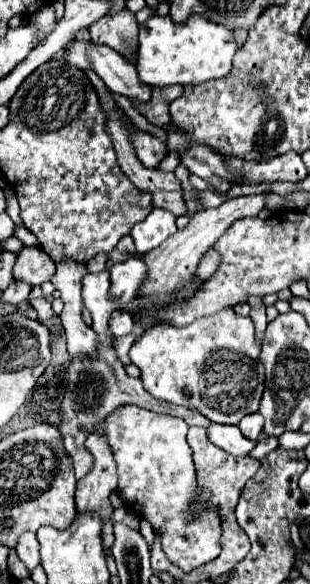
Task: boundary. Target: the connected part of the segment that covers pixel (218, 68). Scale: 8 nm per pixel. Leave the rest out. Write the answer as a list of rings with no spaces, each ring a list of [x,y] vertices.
[[[151,16],[139,24],[139,50],[137,74],[147,86],[173,86],[173,84],[203,84],[207,80],[225,78],[231,70],[231,60],[237,52],[233,32],[221,24],[209,22],[201,16],[191,16],[185,24],[175,24],[169,16]]]

